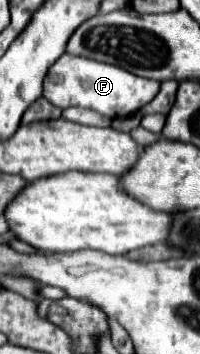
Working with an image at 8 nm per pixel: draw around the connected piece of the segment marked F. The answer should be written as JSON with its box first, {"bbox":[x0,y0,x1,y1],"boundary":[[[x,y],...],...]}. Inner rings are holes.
{"bbox":[43,53,159,117],"boundary":[[[63,53],[47,71],[43,97],[59,109],[87,107],[105,117],[125,117],[147,105],[159,91],[159,83],[151,79],[139,79],[117,65],[101,63],[87,57]]]}

